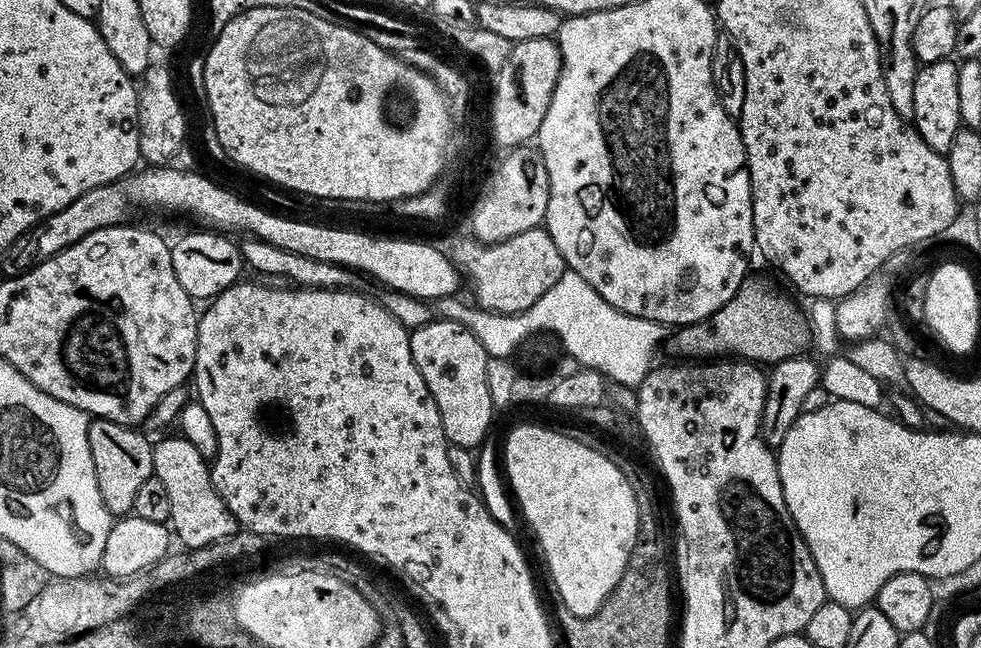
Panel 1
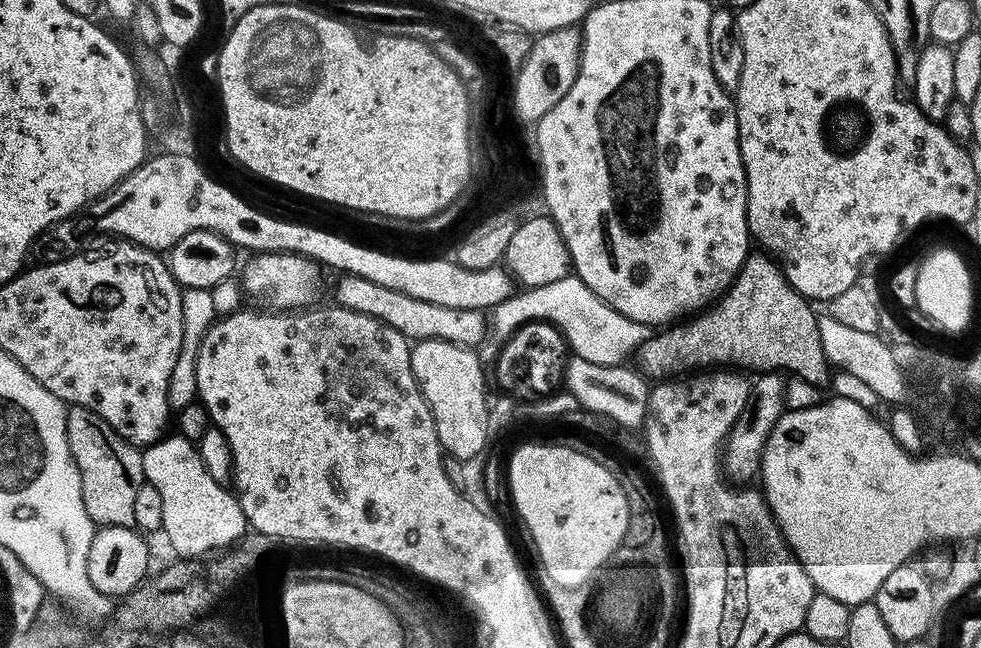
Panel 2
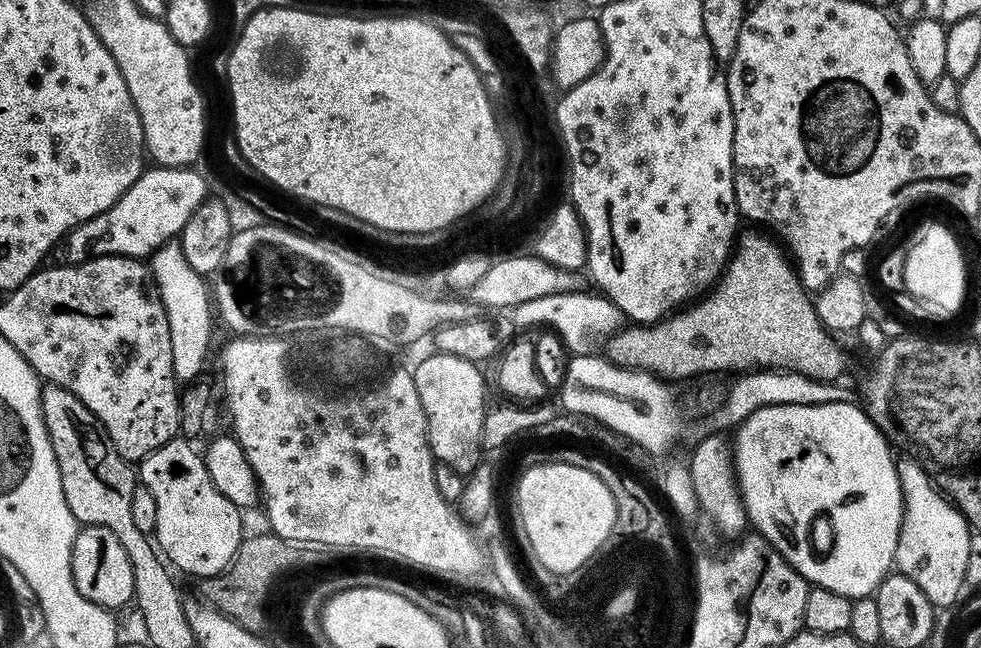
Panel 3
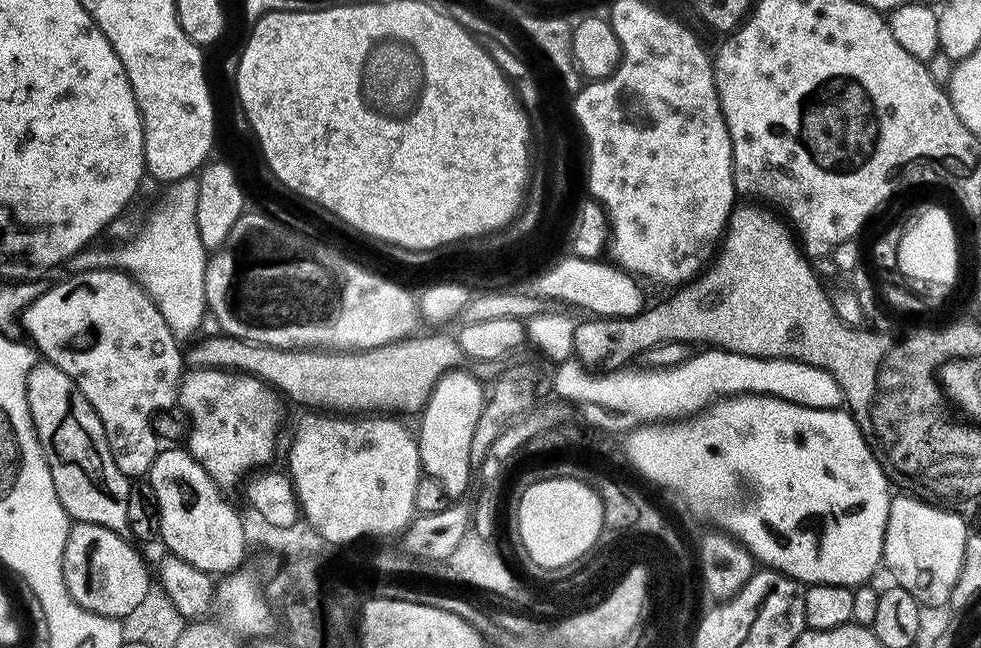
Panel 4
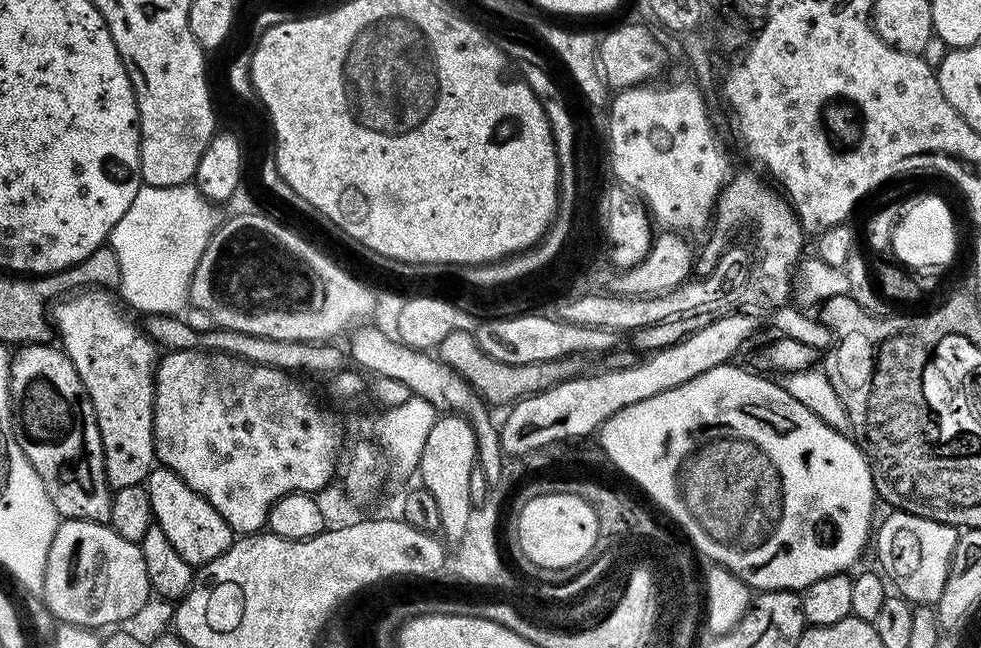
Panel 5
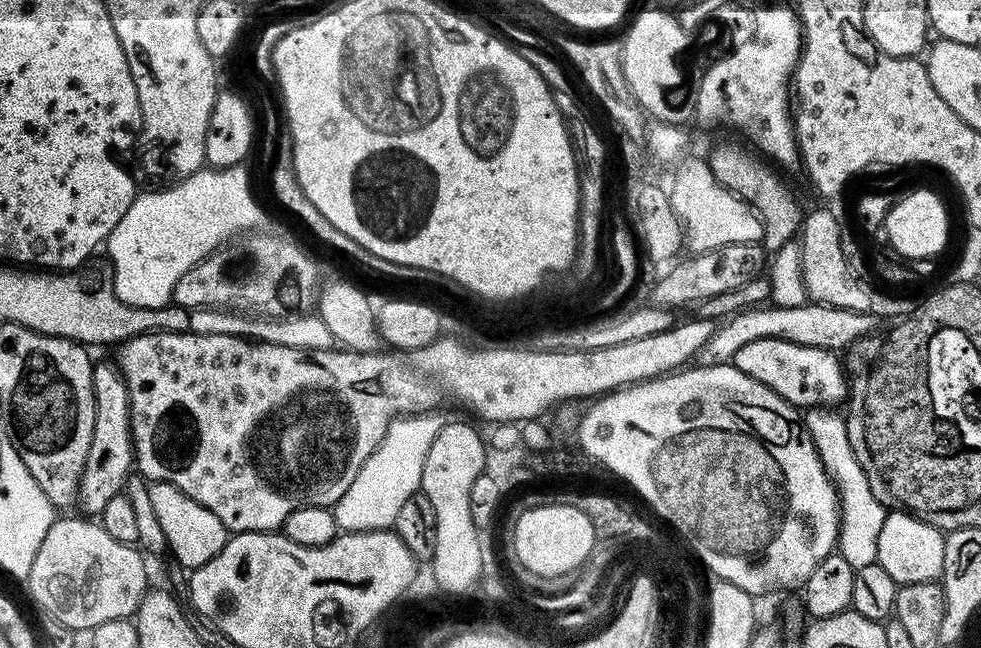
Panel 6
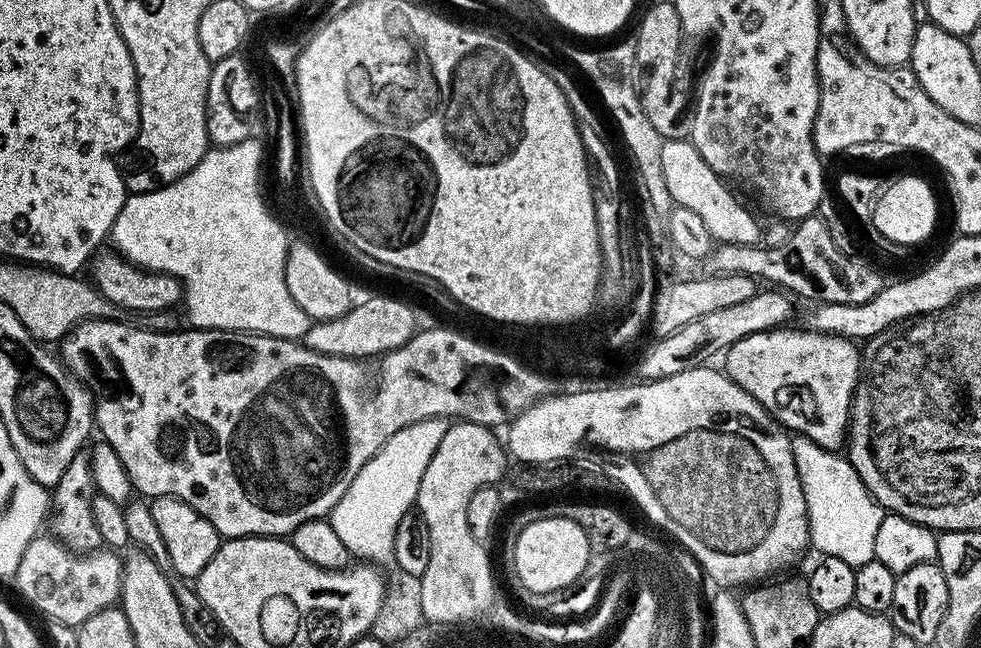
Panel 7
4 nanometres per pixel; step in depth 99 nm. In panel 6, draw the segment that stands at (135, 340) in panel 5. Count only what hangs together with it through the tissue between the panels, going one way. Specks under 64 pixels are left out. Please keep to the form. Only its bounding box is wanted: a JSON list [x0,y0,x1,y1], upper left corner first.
[78,363,134,518]

